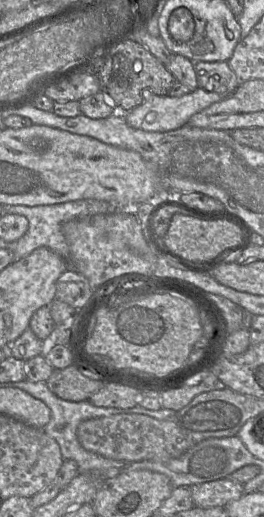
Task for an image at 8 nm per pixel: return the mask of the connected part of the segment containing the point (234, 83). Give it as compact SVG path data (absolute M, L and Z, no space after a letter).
M200 61L194 64L194 69L199 87L224 97L231 95L242 83L227 61Z

